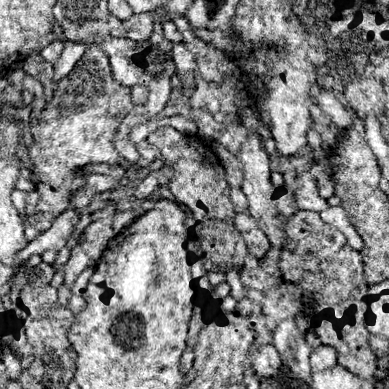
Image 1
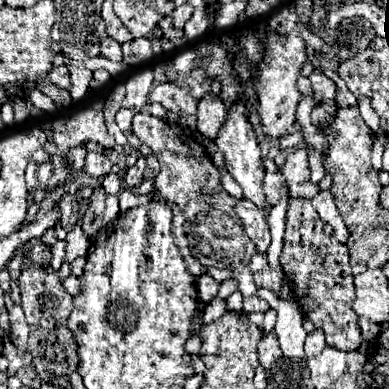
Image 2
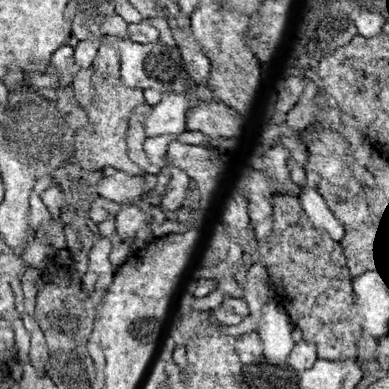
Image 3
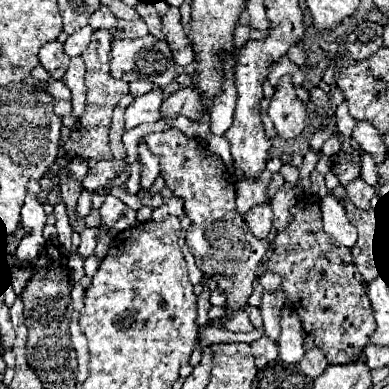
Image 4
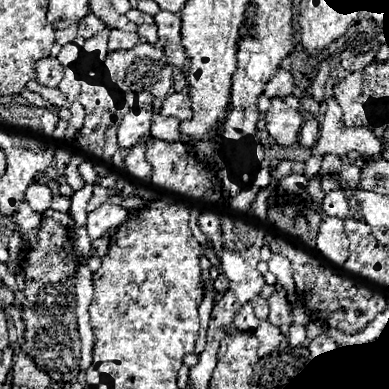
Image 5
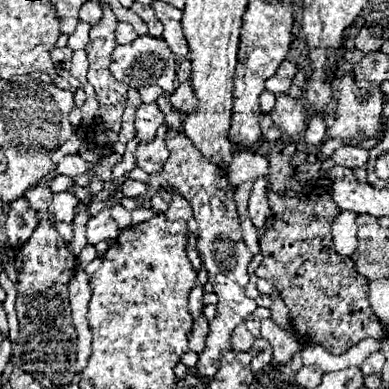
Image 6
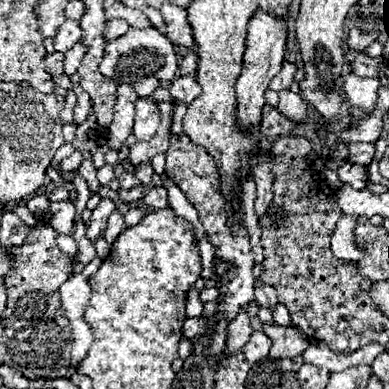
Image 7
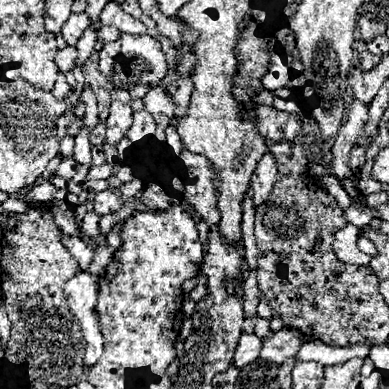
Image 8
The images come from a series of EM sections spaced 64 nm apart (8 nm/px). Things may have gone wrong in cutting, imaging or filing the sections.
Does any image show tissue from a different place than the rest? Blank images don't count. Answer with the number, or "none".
none

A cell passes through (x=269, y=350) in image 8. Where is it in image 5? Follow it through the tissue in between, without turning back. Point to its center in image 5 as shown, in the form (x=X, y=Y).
(x=280, y=311)

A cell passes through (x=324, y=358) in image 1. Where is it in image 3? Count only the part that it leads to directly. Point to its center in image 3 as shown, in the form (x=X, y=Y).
(x=303, y=357)

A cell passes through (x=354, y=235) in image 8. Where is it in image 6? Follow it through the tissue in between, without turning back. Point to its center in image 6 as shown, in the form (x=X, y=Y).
(x=344, y=226)

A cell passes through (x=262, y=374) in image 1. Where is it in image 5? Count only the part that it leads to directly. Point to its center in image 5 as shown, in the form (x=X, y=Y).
(x=270, y=337)

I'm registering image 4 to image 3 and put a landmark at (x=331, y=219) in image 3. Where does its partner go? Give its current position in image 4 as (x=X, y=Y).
(x=345, y=226)

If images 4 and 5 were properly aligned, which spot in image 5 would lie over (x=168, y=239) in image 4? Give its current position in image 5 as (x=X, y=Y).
(x=178, y=218)

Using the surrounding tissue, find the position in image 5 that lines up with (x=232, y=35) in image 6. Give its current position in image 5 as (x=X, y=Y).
(x=231, y=39)

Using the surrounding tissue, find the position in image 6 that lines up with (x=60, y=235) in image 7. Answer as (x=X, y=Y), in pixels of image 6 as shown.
(x=66, y=227)

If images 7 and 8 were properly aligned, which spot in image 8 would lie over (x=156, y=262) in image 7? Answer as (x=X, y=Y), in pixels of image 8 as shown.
(x=160, y=260)

